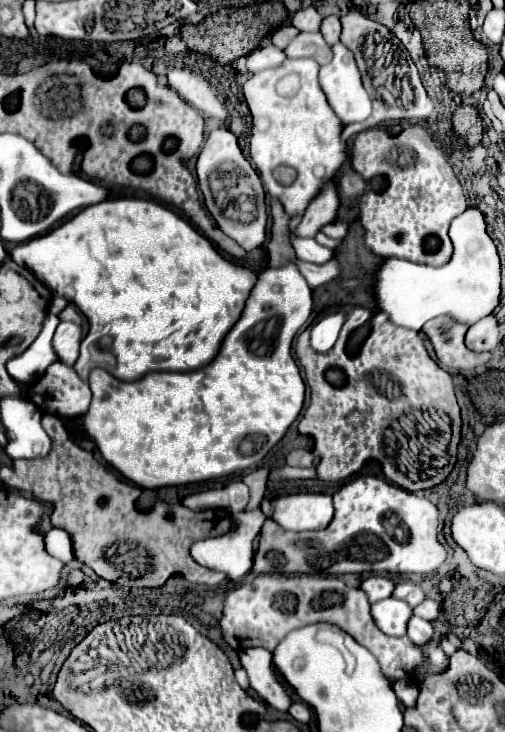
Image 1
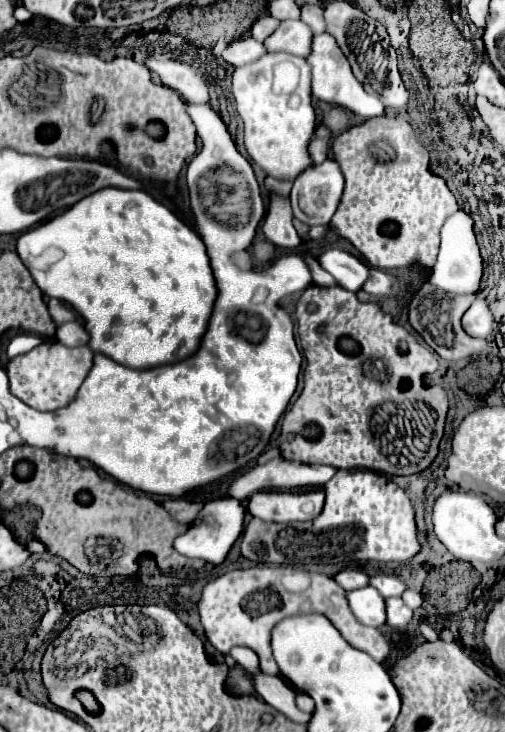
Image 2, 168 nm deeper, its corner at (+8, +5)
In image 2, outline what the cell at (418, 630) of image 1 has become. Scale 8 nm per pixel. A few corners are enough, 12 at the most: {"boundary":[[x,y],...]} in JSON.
{"boundary":[[400,597],[386,599],[386,625],[402,629],[412,611]]}

